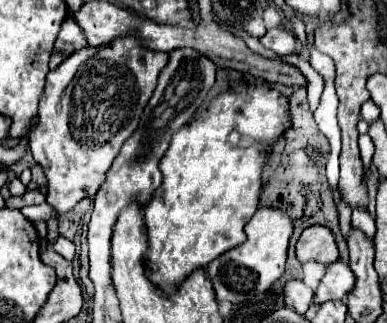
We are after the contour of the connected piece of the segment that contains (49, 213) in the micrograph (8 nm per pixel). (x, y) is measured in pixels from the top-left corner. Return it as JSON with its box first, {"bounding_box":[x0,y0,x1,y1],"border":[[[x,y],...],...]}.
{"bounding_box":[20,202,56,224],"border":[[[44,202],[40,206],[24,206],[20,212],[26,218],[30,218],[32,222],[44,222],[44,224],[48,224],[52,218],[56,218],[56,208],[50,206],[48,202]]]}

